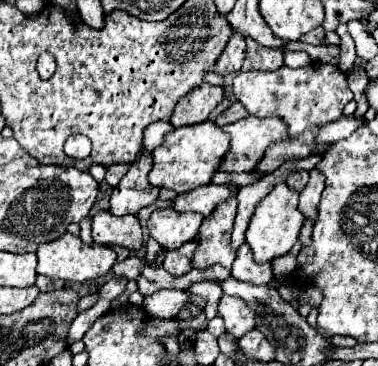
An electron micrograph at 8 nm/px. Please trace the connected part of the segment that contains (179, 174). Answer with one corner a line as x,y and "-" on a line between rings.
210,120
194,126
180,126
164,138
164,144
160,148
154,150
154,166
148,178
154,186
170,188
178,194
190,192
198,186
208,186
220,168
220,160
224,160
228,154
228,148
230,136

